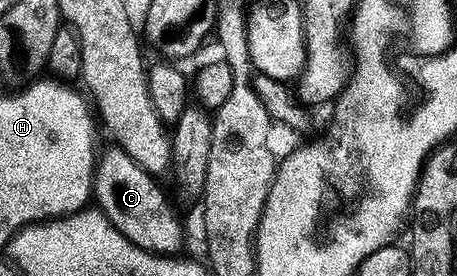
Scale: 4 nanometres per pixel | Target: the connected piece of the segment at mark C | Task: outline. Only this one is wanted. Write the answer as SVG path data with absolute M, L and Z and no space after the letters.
M111 148L99 155L94 183L94 198L99 209L138 248L157 256L176 256L186 246L185 223L168 203L161 184L149 175L134 159L119 148Z

